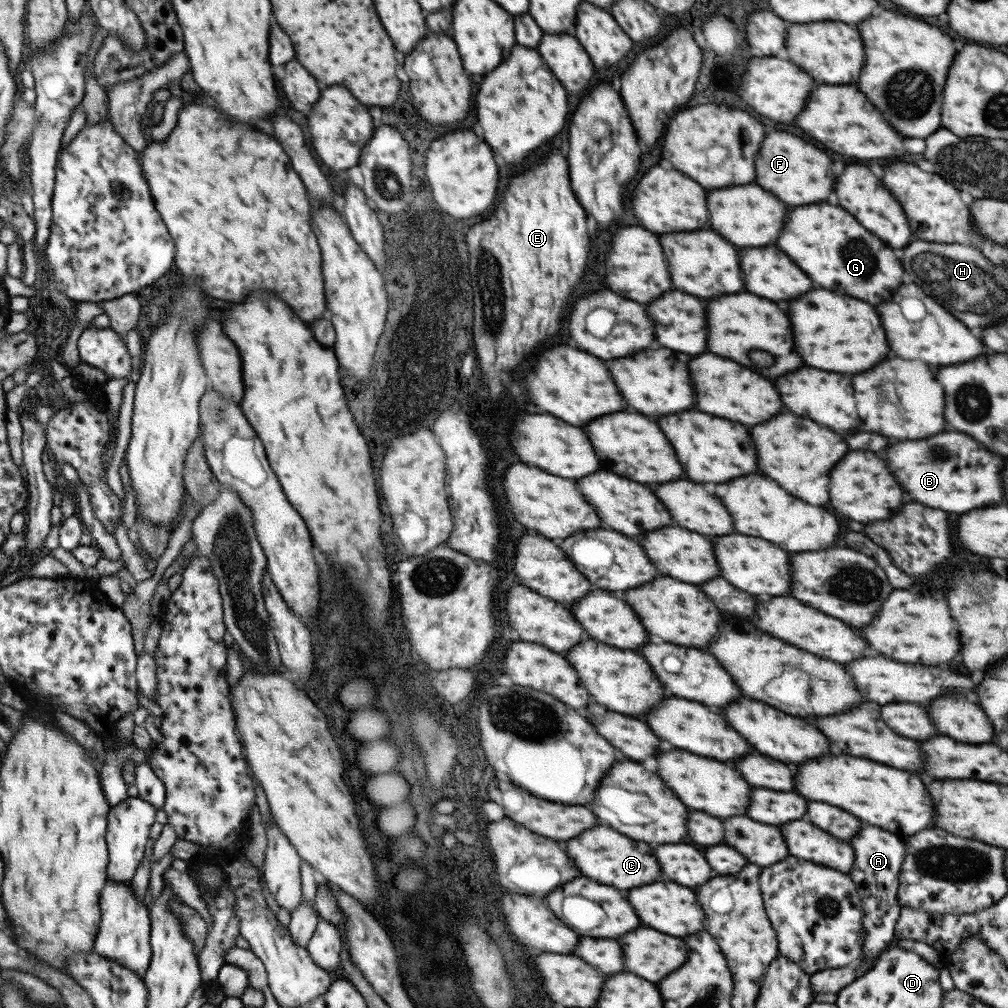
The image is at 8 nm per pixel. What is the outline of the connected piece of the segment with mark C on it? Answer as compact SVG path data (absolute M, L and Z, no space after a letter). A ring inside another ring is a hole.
M595 824L591 828L583 830L581 834L573 836L565 846L565 854L569 856L569 860L575 864L575 868L583 876L587 876L599 884L615 886L619 890L649 884L649 882L657 880L657 876L659 876L659 866L651 854L649 844L619 836L615 830L611 830L607 826Z

